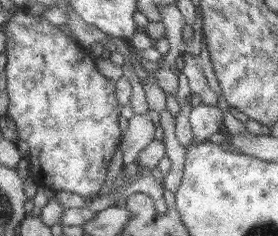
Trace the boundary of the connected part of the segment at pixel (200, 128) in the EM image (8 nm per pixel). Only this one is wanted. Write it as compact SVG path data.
M201 103L192 107L189 123L196 141L192 145L197 145L208 141L212 134L219 132L219 128L224 125L222 109L217 106L210 106Z

